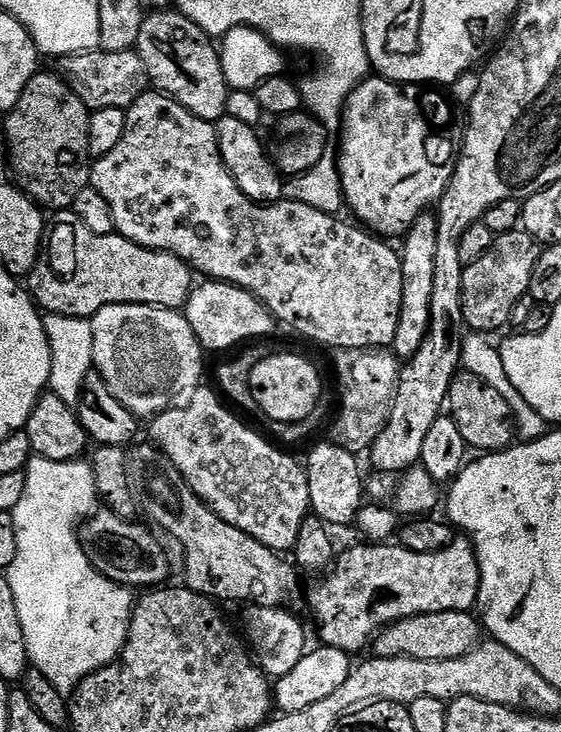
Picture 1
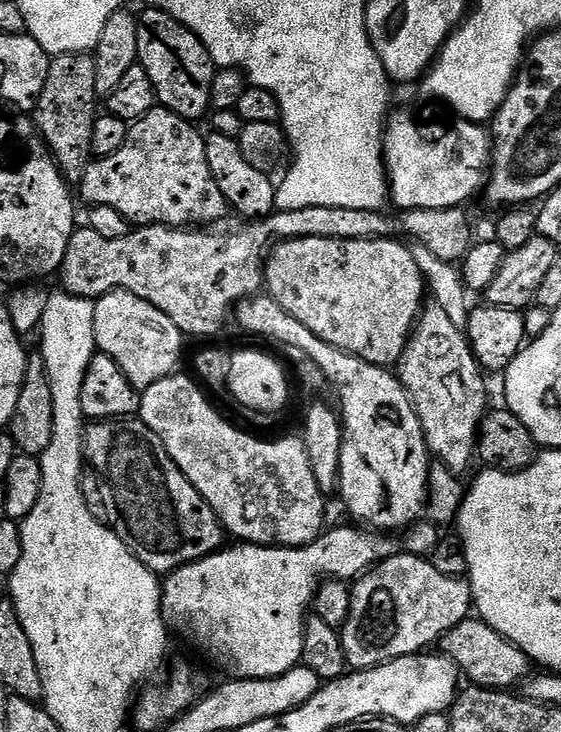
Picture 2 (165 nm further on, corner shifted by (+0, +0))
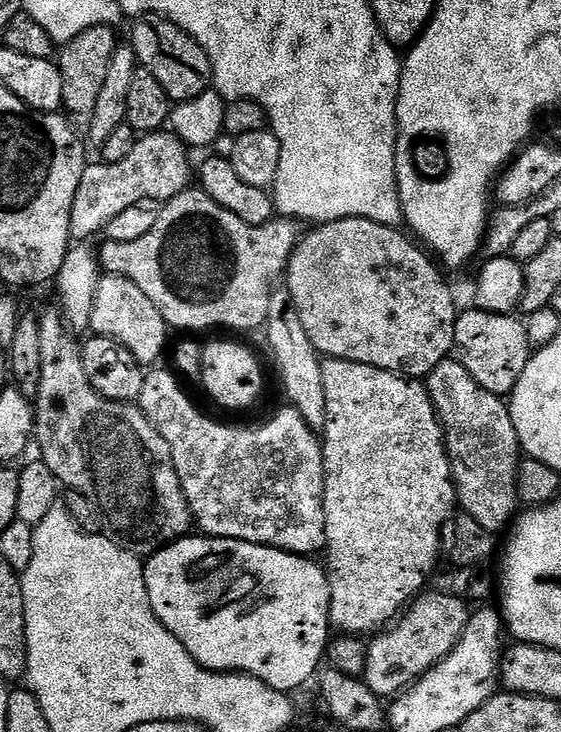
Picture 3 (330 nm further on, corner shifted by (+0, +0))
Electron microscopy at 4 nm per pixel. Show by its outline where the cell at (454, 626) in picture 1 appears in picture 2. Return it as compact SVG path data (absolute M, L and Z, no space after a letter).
M479 618L458 622L458 626L454 626L445 636L440 637L438 648L449 660L456 663L463 679L478 688L512 690L515 689L516 683L517 687L530 676L530 661L527 654Z

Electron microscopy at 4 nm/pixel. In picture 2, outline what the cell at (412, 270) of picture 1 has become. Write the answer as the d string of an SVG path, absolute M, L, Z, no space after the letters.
M432 302L421 311L412 335L408 337L406 350L400 356L398 379L418 414L429 453L449 471L464 474L472 464L472 456L474 460L478 452L480 424L490 408L488 388L484 385L485 373L468 345L467 335L458 326L454 326L454 322L450 322L450 317L446 315L446 310L442 310L442 306Z

